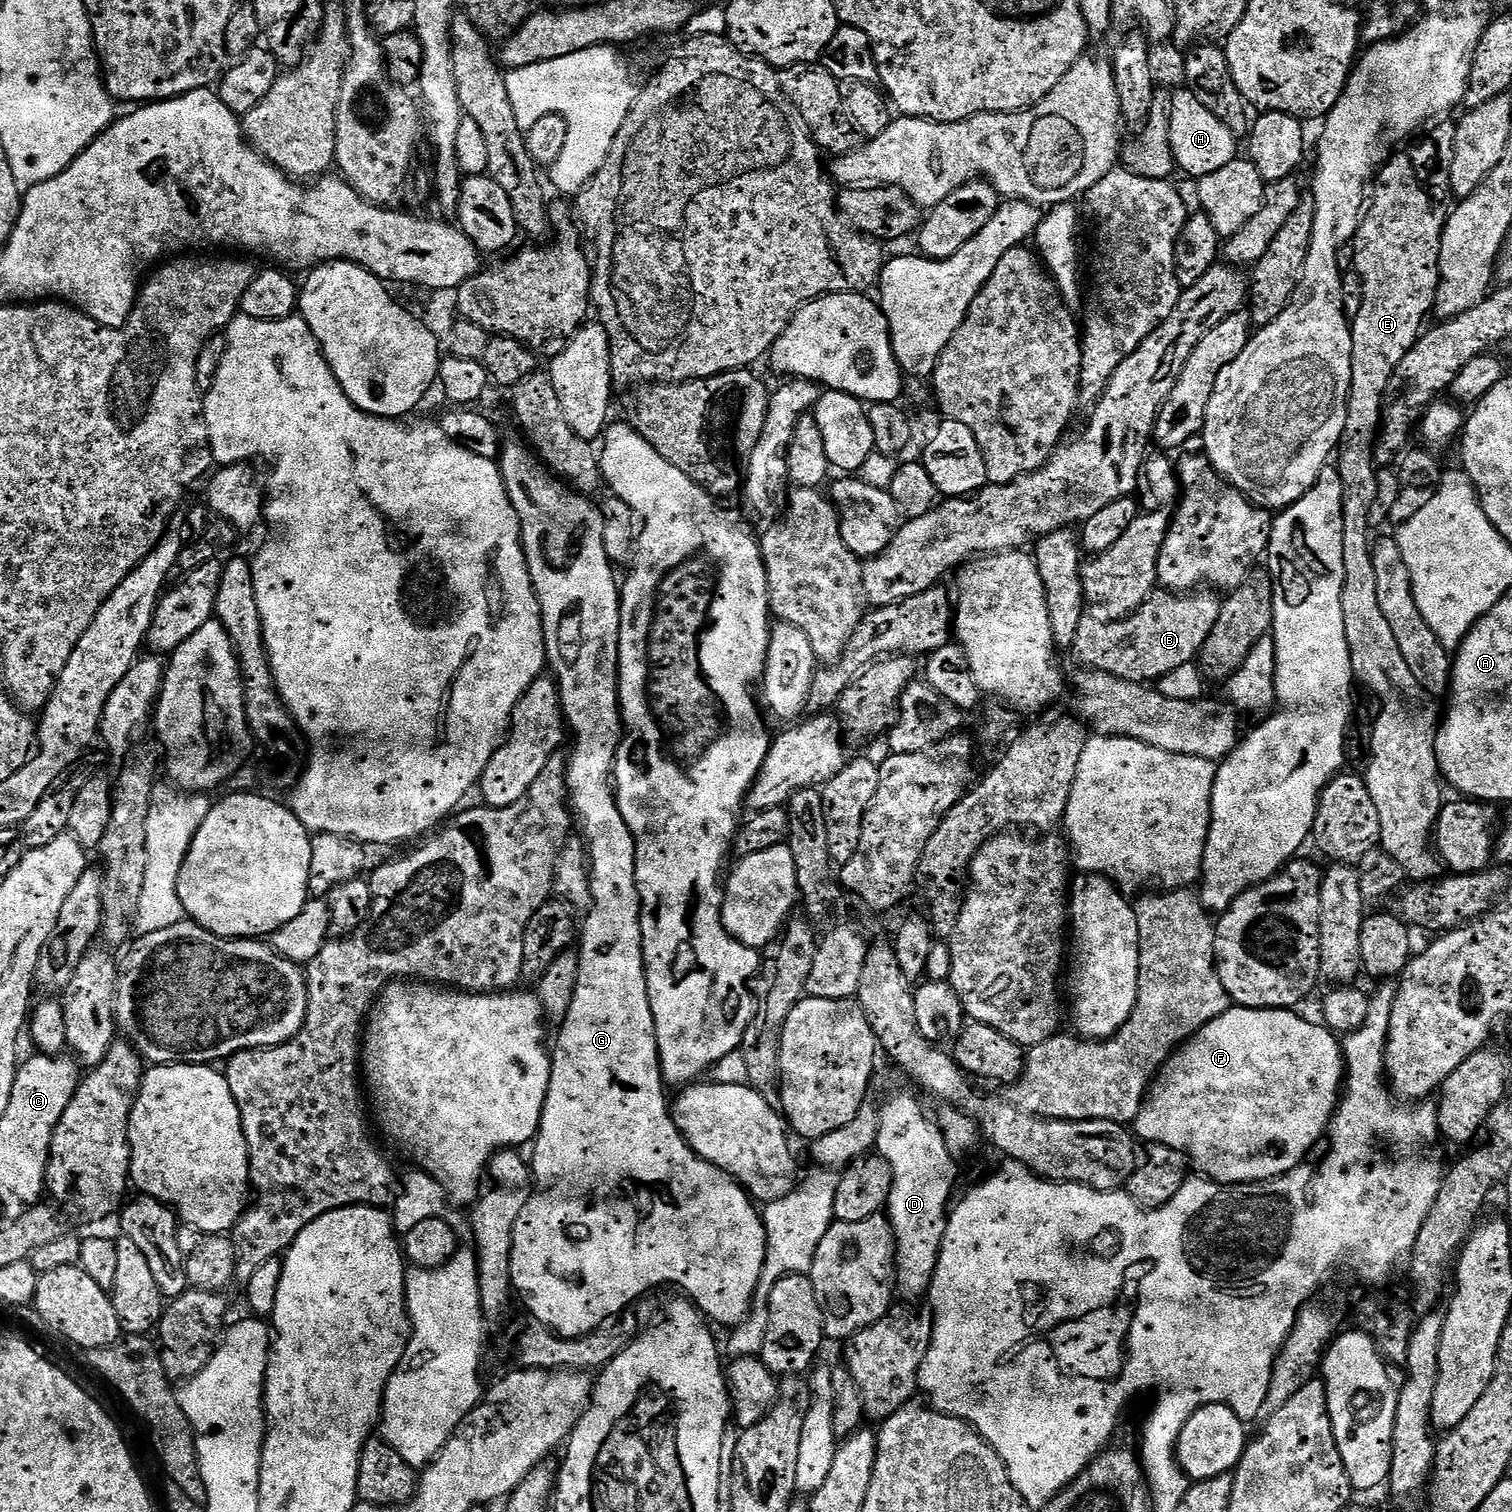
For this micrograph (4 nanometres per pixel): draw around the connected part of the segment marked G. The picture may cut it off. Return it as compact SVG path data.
M523 439L504 440L498 457L500 473L508 491L510 502L518 514L520 523L520 538L524 546L524 557L530 570L532 588L536 591L542 630L544 631L544 655L547 667L552 668L551 675L556 682L556 690L560 694L560 711L564 714L567 731L576 741L572 744L572 757L566 760L566 779L570 793L570 808L574 813L575 823L581 828L582 839L588 849L590 867L588 870L588 888L592 891L592 906L587 909L585 920L578 932L578 986L574 990L574 1002L570 1002L570 1014L566 1014L563 1024L559 1025L560 1037L556 1040L556 1052L551 1053L552 1073L550 1086L546 1094L546 1102L540 1119L540 1131L536 1134L530 1167L534 1181L534 1191L526 1202L526 1210L518 1218L514 1226L514 1246L512 1247L512 1286L518 1300L528 1307L528 1312L537 1324L544 1324L551 1332L559 1336L585 1336L590 1334L606 1318L617 1316L618 1313L633 1307L639 1296L647 1294L651 1288L660 1288L663 1284L677 1284L683 1295L691 1300L701 1313L713 1325L730 1324L737 1326L744 1321L751 1310L751 1302L759 1284L762 1274L764 1259L767 1250L767 1234L764 1222L757 1205L751 1196L741 1188L740 1183L732 1176L727 1176L718 1166L706 1162L684 1140L684 1135L672 1121L670 1111L670 1096L666 1091L664 1073L660 1071L660 1051L656 1045L656 1027L654 1014L650 1010L650 994L648 993L648 975L644 969L644 951L642 950L642 926L640 925L640 895L636 885L636 843L634 834L630 834L630 826L622 818L616 805L614 795L614 765L616 751L622 739L622 725L620 723L620 689L618 677L620 674L620 588L618 576L612 573L613 565L606 554L603 540L603 515L595 503L591 504L587 495L573 491L572 488L552 474L537 459L536 453Z

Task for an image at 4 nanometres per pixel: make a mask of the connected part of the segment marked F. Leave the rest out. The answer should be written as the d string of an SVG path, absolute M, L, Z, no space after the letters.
M1232 1006L1228 1011L1214 1018L1208 1025L1202 1026L1190 1040L1179 1050L1173 1052L1161 1066L1156 1078L1152 1081L1150 1091L1144 1097L1140 1113L1134 1121L1134 1132L1141 1141L1148 1144L1165 1144L1168 1148L1178 1150L1188 1157L1193 1165L1201 1168L1203 1175L1218 1184L1254 1184L1261 1180L1274 1180L1285 1176L1299 1164L1305 1163L1308 1151L1316 1143L1325 1139L1326 1133L1332 1127L1332 1116L1340 1103L1346 1065L1344 1053L1339 1039L1323 1023L1311 1024L1299 1016L1299 1011L1286 1008L1241 1008Z

